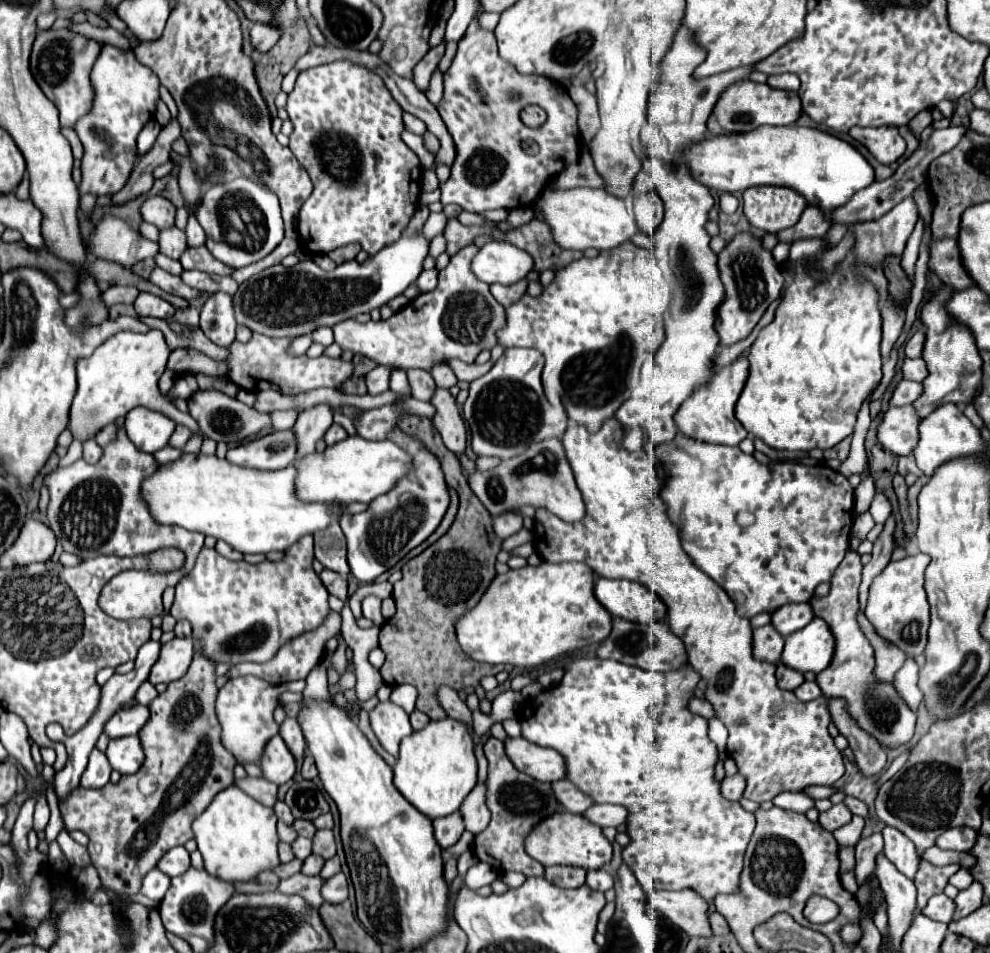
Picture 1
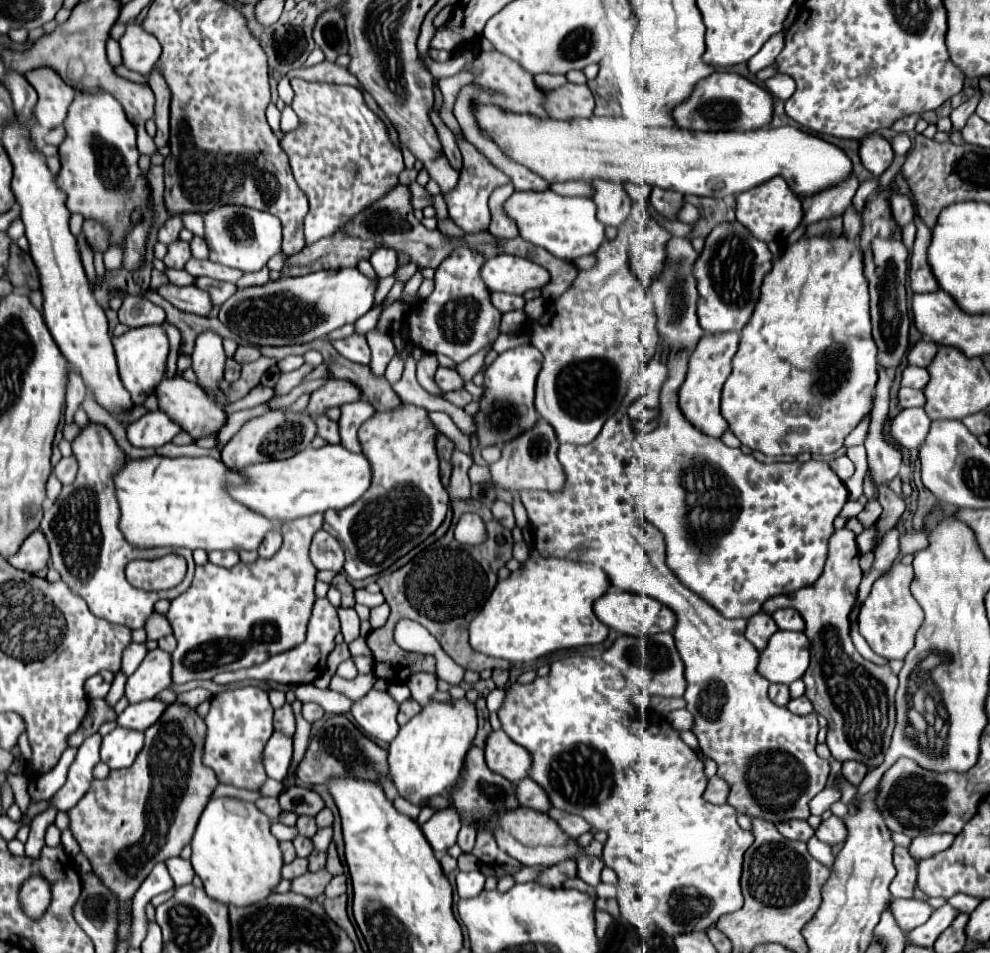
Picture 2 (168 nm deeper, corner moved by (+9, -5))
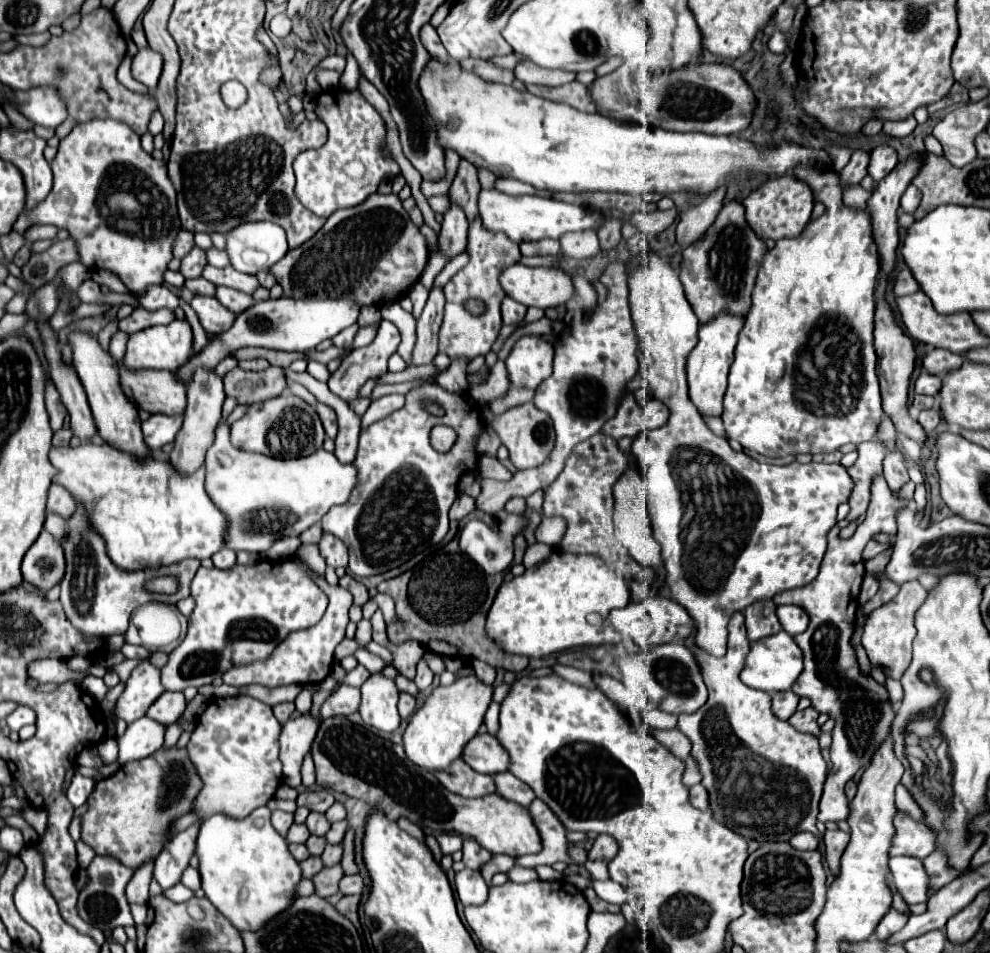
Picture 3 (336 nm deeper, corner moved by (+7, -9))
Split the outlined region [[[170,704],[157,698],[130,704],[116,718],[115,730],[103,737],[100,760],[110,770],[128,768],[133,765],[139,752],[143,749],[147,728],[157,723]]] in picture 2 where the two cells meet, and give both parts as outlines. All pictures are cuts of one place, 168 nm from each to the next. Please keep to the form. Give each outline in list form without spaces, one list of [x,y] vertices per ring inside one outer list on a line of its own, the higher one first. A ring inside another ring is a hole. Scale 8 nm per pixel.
[[[157,698],[130,704],[116,718],[116,722],[118,726],[124,726],[127,729],[145,731],[157,723],[164,710],[169,706],[169,703],[161,702]]]
[[[117,725],[115,730],[103,737],[100,760],[105,762],[110,770],[128,768],[143,749],[144,740],[144,731]]]

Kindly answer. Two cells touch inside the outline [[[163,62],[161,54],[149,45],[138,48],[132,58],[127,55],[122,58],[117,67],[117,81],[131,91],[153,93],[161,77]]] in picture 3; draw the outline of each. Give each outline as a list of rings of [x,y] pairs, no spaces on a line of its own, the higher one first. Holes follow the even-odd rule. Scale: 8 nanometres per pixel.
[[[149,45],[146,48],[138,48],[138,52],[132,57],[133,78],[153,93],[161,77],[163,62],[161,54],[152,50]]]
[[[124,56],[121,62],[119,63],[119,67],[117,67],[116,73],[117,81],[125,86],[125,88],[139,93],[148,93],[148,89],[144,84],[138,82],[133,78],[132,75],[132,58],[129,56]]]

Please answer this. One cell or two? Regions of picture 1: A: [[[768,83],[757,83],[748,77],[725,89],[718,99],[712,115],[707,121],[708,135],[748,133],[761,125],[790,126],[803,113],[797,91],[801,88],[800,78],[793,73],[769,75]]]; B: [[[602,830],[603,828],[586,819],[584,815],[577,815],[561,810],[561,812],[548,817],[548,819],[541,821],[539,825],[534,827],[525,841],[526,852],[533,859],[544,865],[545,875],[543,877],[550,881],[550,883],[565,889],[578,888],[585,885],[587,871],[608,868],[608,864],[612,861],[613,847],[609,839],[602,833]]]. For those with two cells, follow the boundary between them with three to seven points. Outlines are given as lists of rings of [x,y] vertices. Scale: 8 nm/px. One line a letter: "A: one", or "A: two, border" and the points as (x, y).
A: two, border (768, 83), (776, 88), (793, 90), (795, 92)
B: two, border (545, 867), (561, 864), (579, 866), (586, 871)

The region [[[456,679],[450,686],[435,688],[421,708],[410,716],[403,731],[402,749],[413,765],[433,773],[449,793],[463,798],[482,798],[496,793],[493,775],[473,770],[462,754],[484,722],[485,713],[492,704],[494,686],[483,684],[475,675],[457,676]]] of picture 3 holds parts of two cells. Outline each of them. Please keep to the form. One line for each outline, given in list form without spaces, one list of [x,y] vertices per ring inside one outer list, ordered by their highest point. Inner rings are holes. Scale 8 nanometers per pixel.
[[[475,675],[457,676],[456,679],[450,686],[435,688],[421,708],[410,716],[403,731],[402,749],[406,758],[434,775],[462,758],[465,746],[478,734],[485,713],[492,704],[493,685],[483,684]]]
[[[458,758],[447,770],[442,770],[435,776],[442,787],[449,793],[458,794],[458,797],[482,798],[496,793],[493,775],[476,772],[464,758]]]

